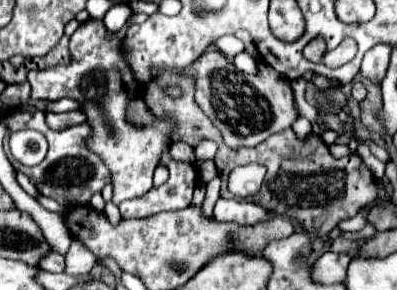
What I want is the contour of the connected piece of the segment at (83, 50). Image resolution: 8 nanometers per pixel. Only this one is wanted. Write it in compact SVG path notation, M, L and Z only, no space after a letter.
M91 19L81 25L69 41L71 63L49 67L45 71L29 71L27 81L31 83L31 99L57 101L63 97L73 97L83 105L87 121L93 127L93 139L87 141L91 149L97 149L105 165L113 175L113 203L119 205L125 199L143 197L147 189L153 187L153 171L159 163L159 155L167 143L171 143L171 125L167 121L155 119L155 127L137 129L125 125L125 103L129 95L137 95L139 87L133 83L129 67L123 57L123 37L131 26L130 19L117 35L111 35L103 21Z

